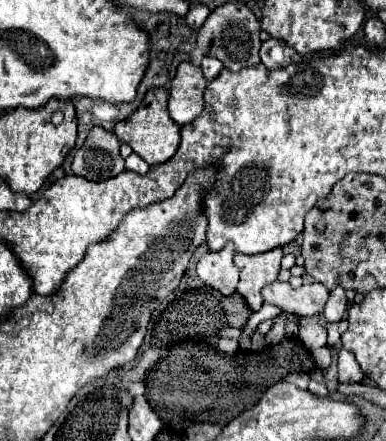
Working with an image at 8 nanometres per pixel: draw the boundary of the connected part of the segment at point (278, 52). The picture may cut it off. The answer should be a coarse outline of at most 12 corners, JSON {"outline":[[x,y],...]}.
{"outline":[[279,39],[261,45],[261,63],[267,69],[299,63],[295,49]]}

